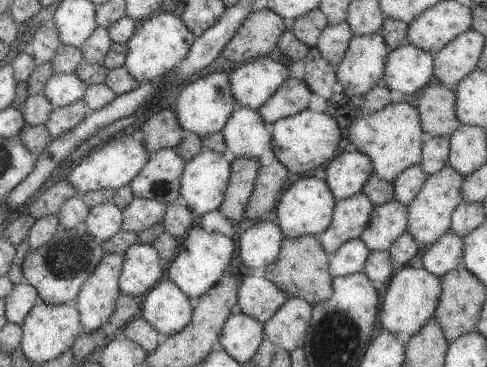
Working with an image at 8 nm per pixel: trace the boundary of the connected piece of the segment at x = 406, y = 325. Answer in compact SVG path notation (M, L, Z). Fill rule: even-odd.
M415 262L396 267L379 302L377 316L382 329L395 336L402 335L402 339L416 333L417 329L433 317L433 311L441 292L439 279Z

